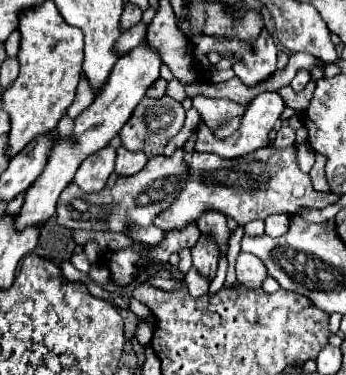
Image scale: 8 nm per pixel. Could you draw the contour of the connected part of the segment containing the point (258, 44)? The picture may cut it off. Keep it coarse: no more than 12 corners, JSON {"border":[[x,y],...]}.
{"border":[[266,28],[254,42],[198,36],[196,54],[218,52],[246,86],[276,70],[276,44]]}

